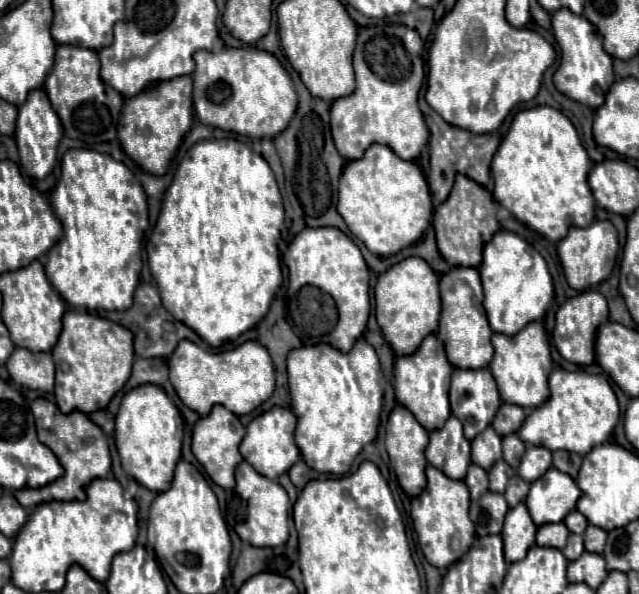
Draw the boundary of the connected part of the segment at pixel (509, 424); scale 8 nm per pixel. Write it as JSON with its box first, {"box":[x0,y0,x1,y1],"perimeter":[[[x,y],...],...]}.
{"box":[493,404,525,436],"perimeter":[[[501,404],[499,412],[493,420],[493,428],[495,428],[495,432],[499,432],[499,436],[509,436],[521,428],[523,420],[525,420],[523,408],[519,408],[515,404]]]}

